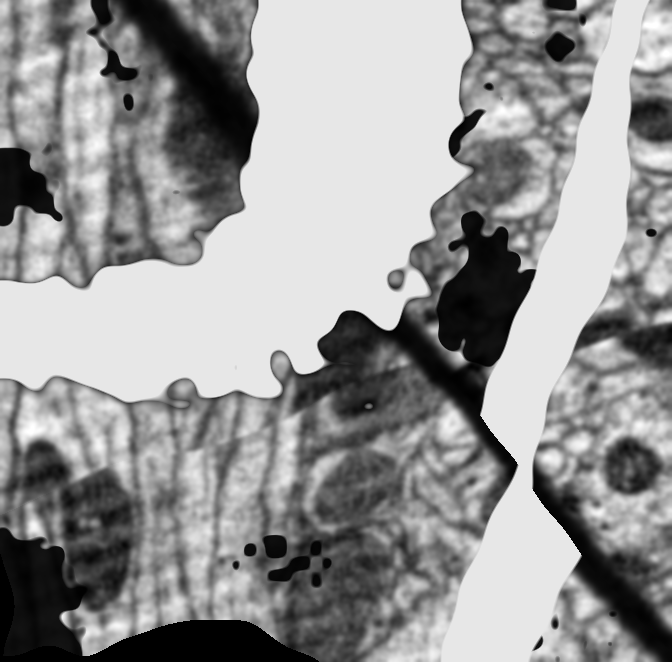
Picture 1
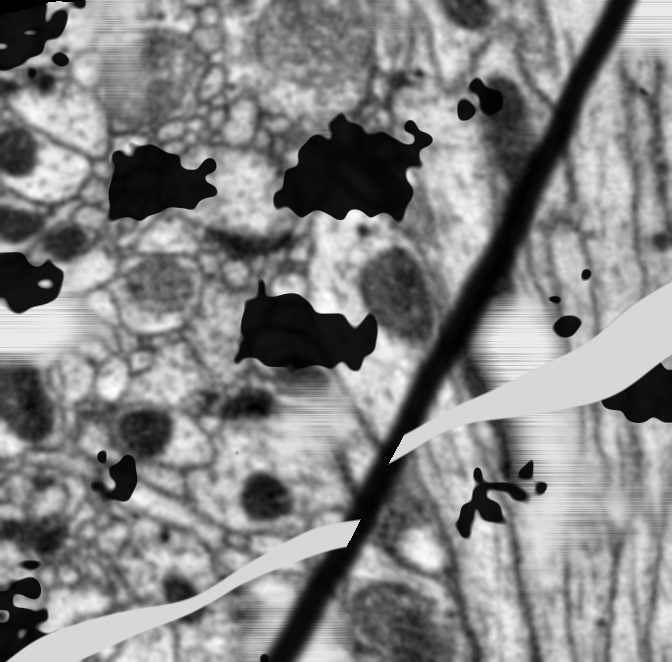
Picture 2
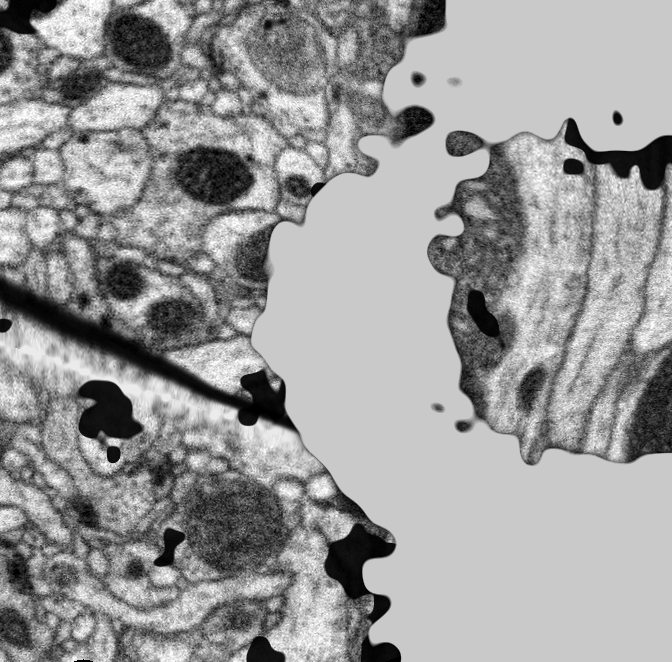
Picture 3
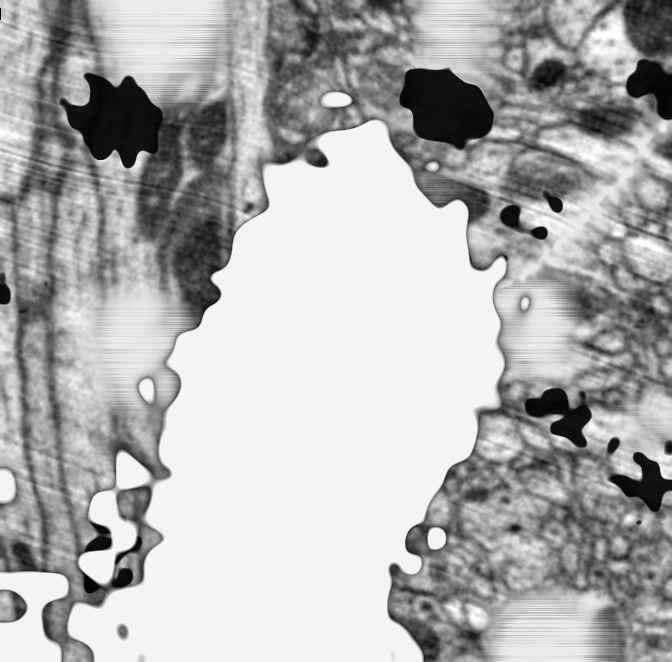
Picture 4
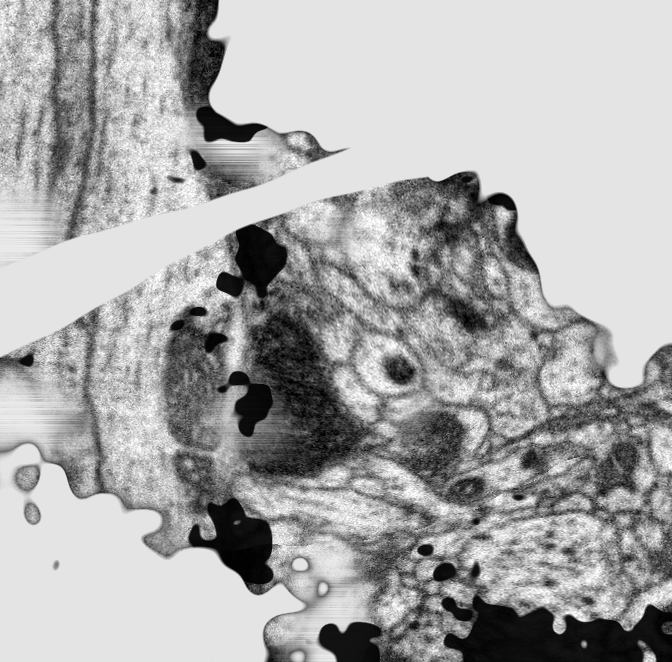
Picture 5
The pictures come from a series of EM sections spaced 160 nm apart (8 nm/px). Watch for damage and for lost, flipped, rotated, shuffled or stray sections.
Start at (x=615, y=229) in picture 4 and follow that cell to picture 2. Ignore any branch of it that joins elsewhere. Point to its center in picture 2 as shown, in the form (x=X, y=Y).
(x=100, y=302)

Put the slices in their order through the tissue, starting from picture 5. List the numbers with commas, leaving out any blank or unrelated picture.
5, 3, 4, 2, 1

